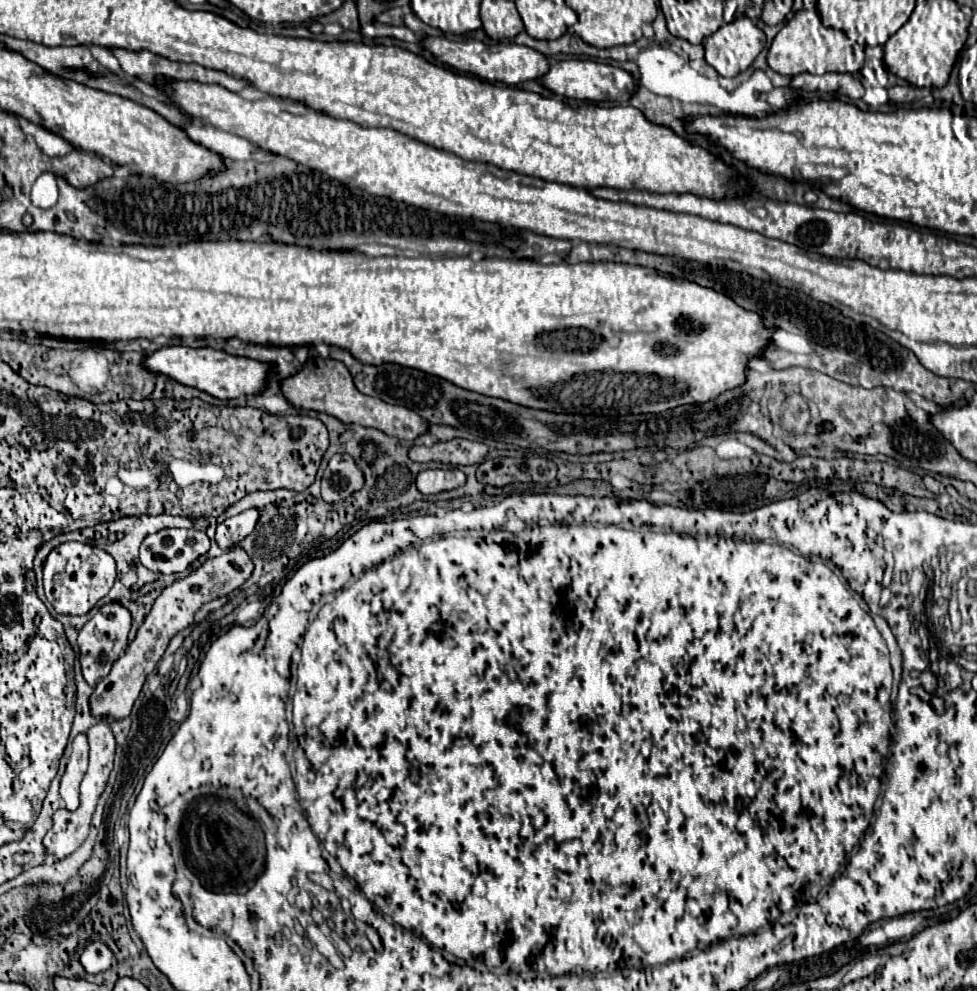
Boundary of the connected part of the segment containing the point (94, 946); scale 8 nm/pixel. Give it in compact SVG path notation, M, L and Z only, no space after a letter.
M100 941L86 945L84 951L82 951L82 955L80 955L82 967L86 969L86 973L92 973L92 975L110 969L112 961L114 961L114 953L110 951L108 945L104 945Z

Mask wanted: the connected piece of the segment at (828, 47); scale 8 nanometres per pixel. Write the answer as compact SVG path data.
M800 10L778 31L774 37L766 61L772 71L780 75L800 75L814 73L822 75L828 71L834 73L856 73L861 70L865 61L864 47L848 39L842 31L824 27L817 10Z

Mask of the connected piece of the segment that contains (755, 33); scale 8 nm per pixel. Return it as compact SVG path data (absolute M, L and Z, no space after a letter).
M738 17L706 37L706 61L722 75L736 77L746 71L766 47L766 35L748 17Z

